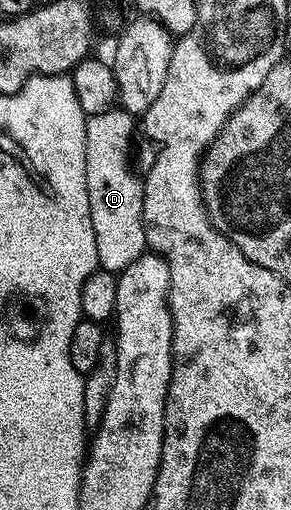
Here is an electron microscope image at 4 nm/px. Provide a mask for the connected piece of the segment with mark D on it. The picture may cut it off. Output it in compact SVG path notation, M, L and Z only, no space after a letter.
M119 106L111 107L103 113L92 114L86 122L85 136L85 184L88 189L90 220L93 225L94 240L100 269L118 274L133 260L146 251L143 226L143 181L131 165L133 148L133 128L137 126L134 115Z

